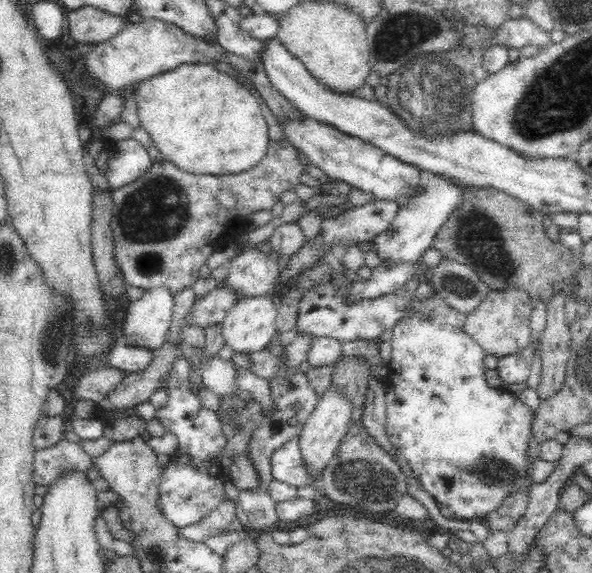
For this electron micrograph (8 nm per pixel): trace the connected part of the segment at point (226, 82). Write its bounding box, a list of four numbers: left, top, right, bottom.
[135,63,269,174]

